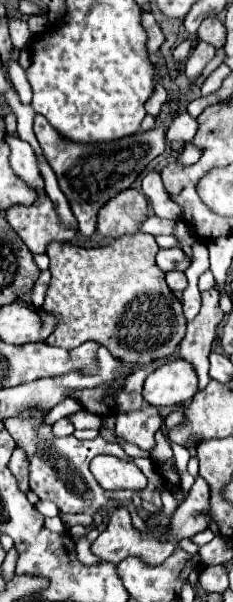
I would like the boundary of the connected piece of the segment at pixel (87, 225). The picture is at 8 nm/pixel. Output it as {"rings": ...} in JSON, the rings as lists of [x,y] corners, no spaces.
{"rings":[[[35,117],[35,135],[39,139],[39,145],[57,173],[59,187],[67,195],[69,205],[73,209],[73,215],[77,217],[79,231],[89,237],[97,229],[97,209],[109,201],[109,197],[115,197],[117,193],[129,189],[135,179],[143,173],[143,169],[165,151],[165,125],[155,125],[149,131],[137,131],[129,137],[123,137],[115,143],[101,143],[101,145],[73,145],[73,141],[61,143],[61,135],[45,121],[45,117]]]}

